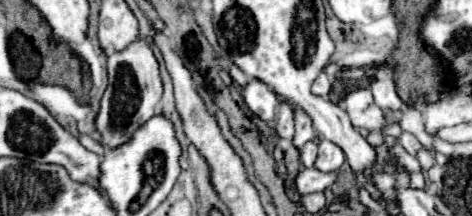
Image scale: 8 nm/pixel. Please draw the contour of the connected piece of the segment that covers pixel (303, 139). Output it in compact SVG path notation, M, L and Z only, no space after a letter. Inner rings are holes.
M300 108L294 110L294 122L296 122L294 146L302 148L308 140L312 140L316 136L316 132L314 132L314 126L310 124L310 116L306 116L306 112L302 112Z

